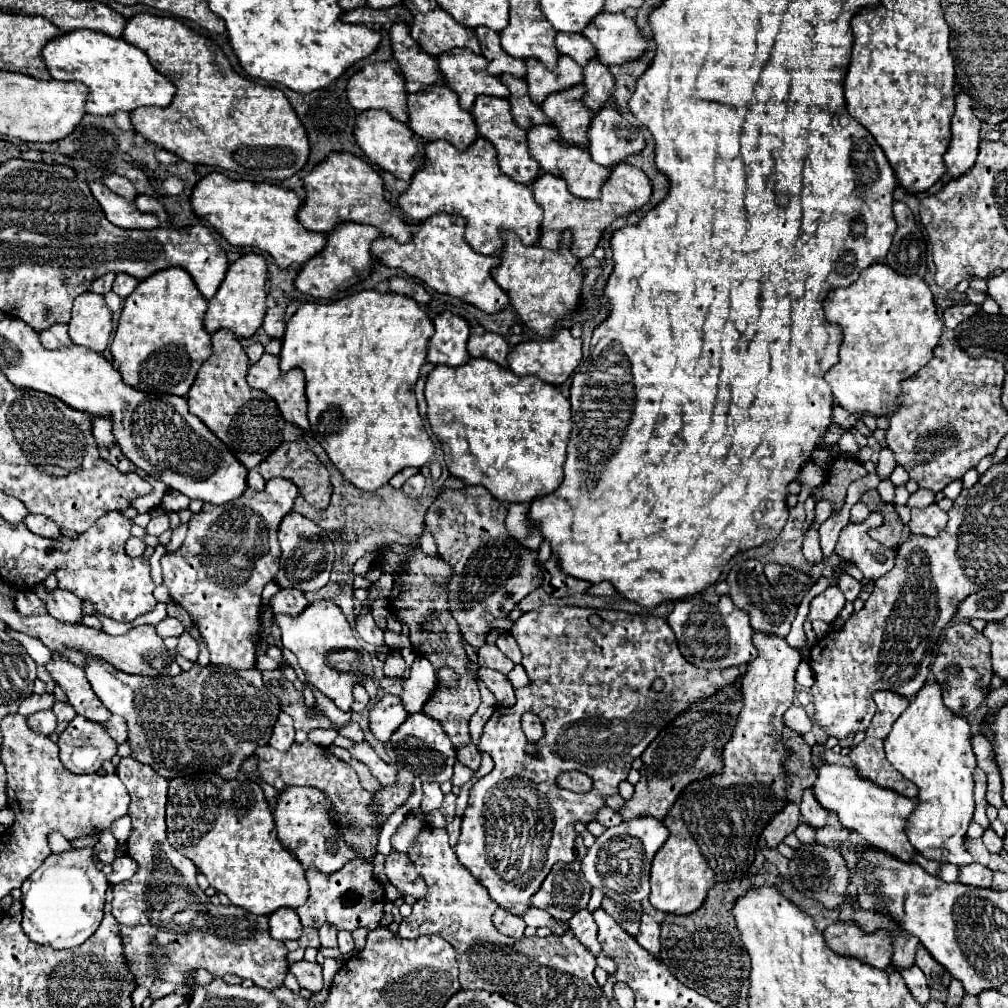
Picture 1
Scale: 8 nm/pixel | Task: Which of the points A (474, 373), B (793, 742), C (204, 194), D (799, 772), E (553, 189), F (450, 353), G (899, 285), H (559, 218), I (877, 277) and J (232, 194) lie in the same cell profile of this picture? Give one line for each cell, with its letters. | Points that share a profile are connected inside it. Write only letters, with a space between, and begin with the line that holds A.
A
B D
C J
E H
F
G I

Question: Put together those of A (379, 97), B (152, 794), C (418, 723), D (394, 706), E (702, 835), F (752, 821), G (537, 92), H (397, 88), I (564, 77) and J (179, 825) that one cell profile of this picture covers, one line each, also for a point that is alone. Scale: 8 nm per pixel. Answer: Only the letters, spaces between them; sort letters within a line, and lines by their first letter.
A H
B
C
D
E F
G I
J

